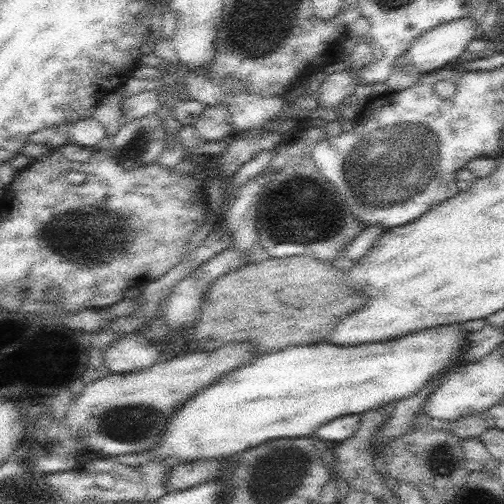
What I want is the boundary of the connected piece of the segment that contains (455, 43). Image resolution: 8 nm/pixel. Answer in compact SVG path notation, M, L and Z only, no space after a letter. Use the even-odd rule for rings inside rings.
M472 17L460 18L446 25L428 30L418 37L404 55L422 75L446 67L462 58L468 44L482 36L482 28L474 24Z

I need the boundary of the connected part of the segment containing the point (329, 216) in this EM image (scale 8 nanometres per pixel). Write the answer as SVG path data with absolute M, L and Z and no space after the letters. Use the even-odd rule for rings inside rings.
M308 118L308 126L295 134L286 133L278 149L272 153L268 172L269 188L262 194L256 213L258 228L258 245L268 258L310 257L332 262L343 257L344 250L360 233L364 231L362 222L358 222L346 206L346 202L338 189L318 170L312 156L312 149L322 140L328 138L324 132L324 122L318 118Z

